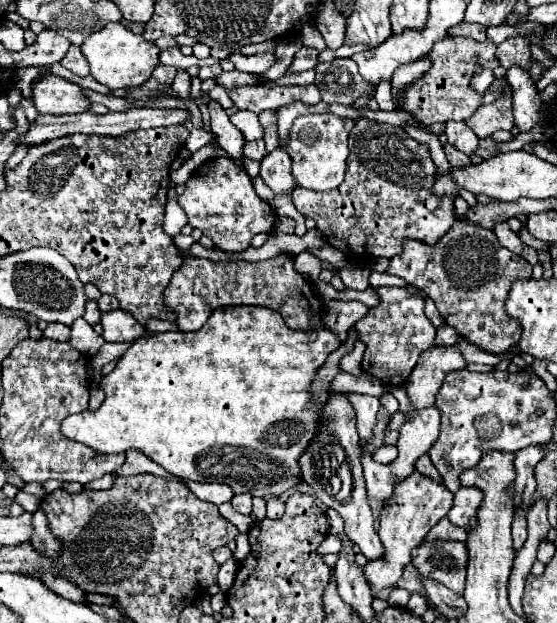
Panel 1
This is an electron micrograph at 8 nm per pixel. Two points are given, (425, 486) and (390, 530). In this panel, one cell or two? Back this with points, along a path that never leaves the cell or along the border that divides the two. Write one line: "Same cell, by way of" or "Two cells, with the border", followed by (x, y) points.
Same cell, by way of (409, 503)

